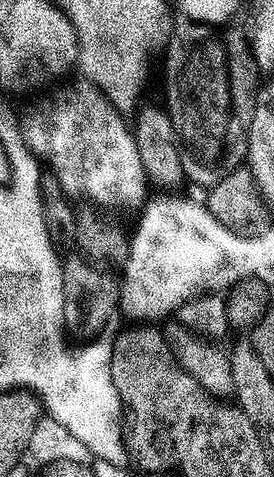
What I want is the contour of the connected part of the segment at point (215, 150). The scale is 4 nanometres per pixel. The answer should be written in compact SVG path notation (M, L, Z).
M180 21L171 28L162 52L168 78L166 110L174 125L184 178L203 189L241 170L247 160L248 130L258 90L258 64L245 32L224 30L228 29Z

